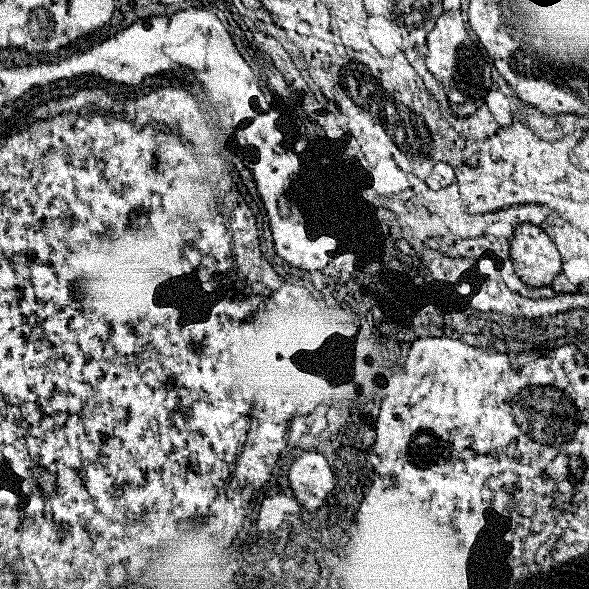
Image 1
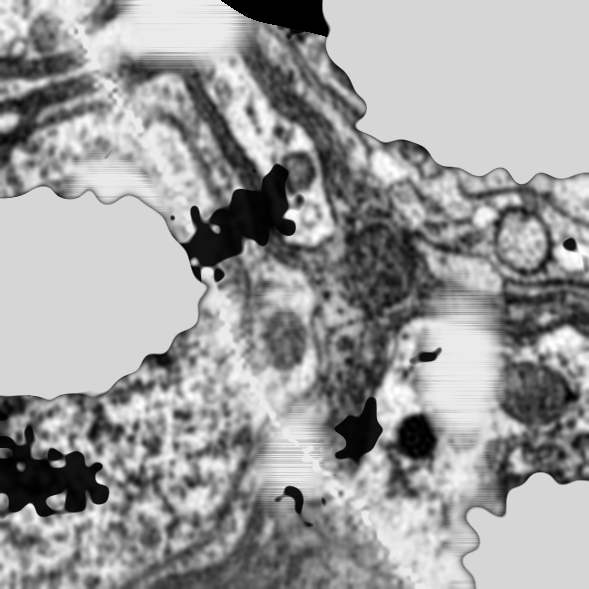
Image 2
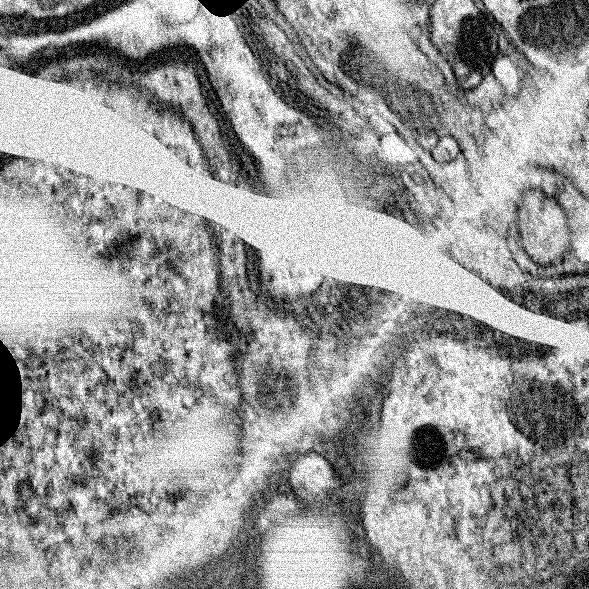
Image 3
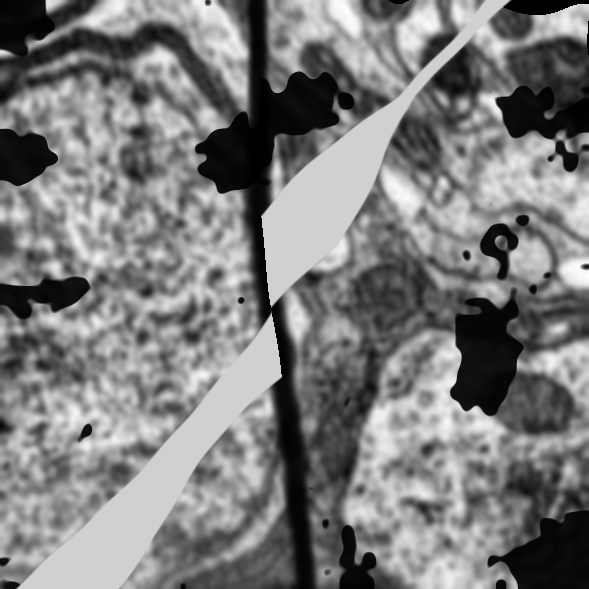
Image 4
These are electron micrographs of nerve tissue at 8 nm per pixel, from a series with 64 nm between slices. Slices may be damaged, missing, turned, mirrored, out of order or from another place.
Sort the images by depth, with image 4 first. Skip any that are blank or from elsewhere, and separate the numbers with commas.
4, 2, 3, 1

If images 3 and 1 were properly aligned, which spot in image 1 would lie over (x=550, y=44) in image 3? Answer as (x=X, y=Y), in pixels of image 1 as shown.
(x=540, y=78)

